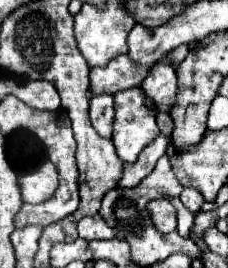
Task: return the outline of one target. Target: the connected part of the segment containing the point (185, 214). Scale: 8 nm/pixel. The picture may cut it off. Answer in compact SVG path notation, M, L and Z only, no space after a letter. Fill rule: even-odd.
M179 197L171 199L171 203L177 207L177 233L181 237L189 237L189 229L193 227L193 219L195 219L195 213L191 213L189 209L185 209L185 205L179 201Z

